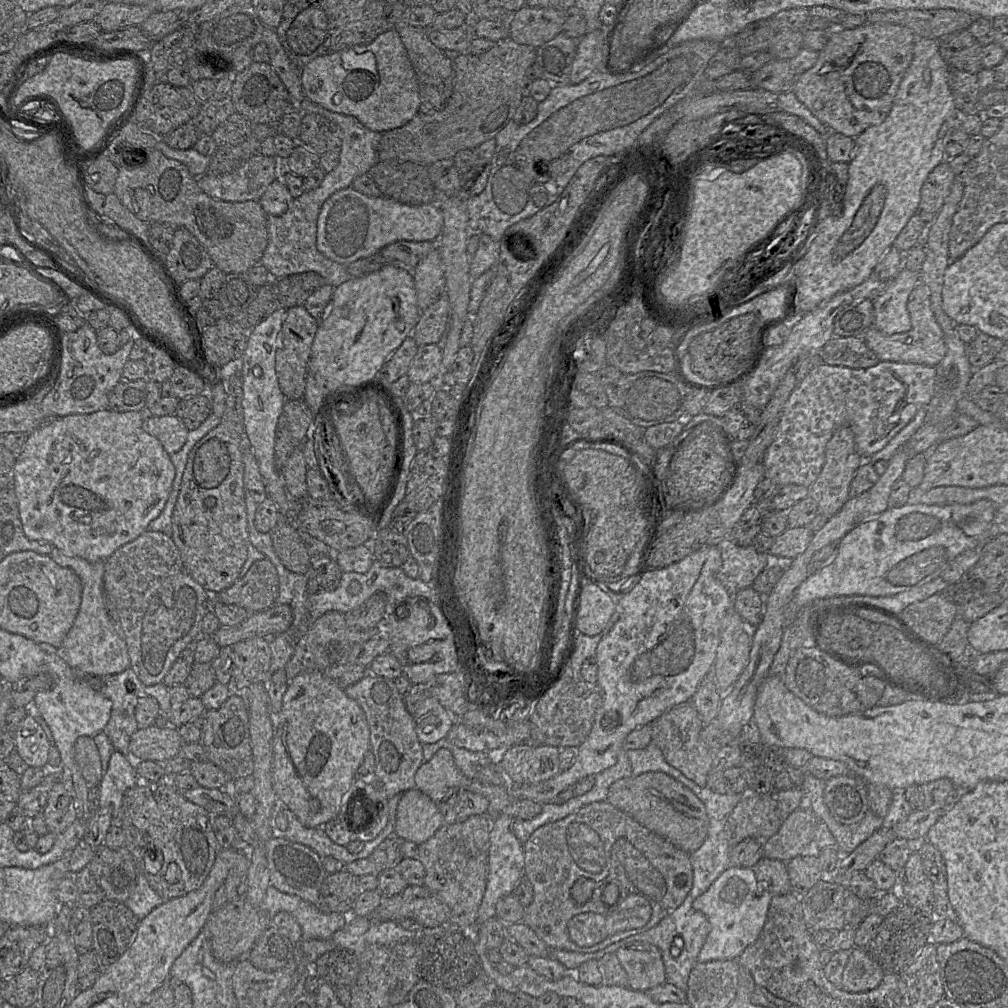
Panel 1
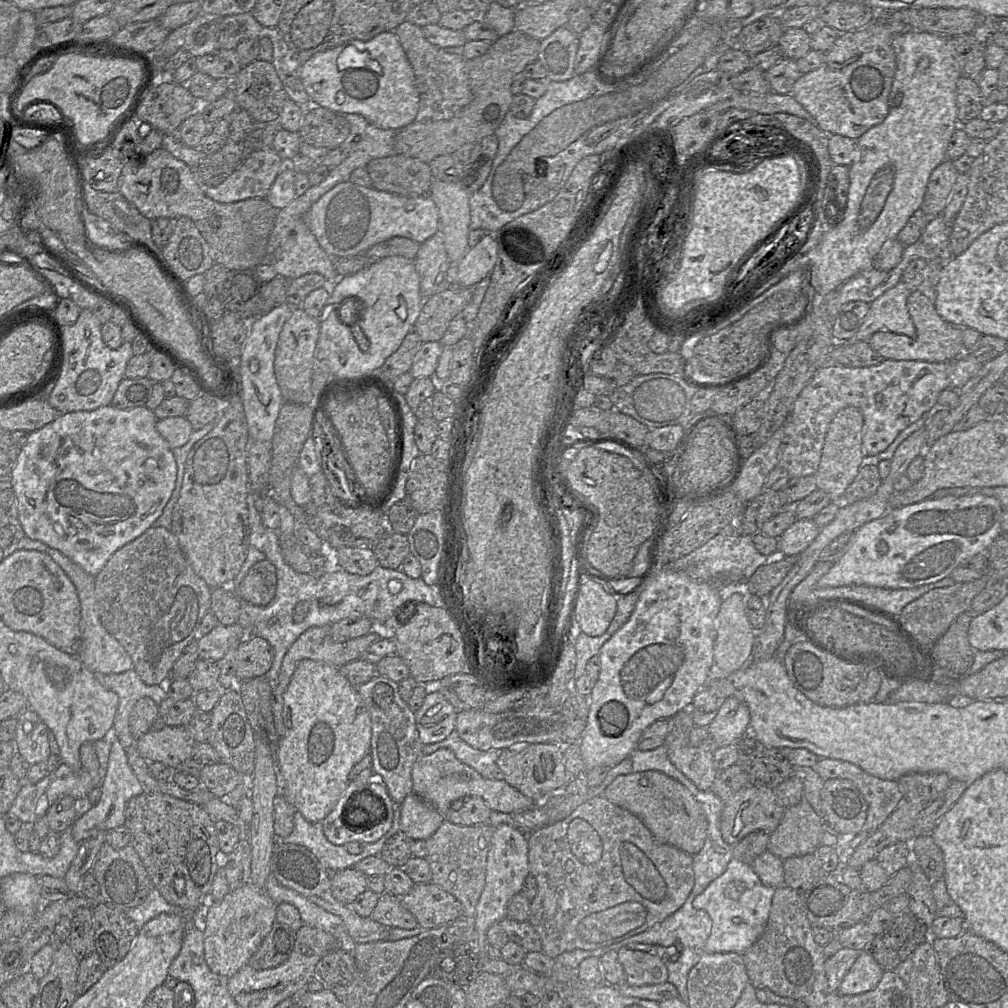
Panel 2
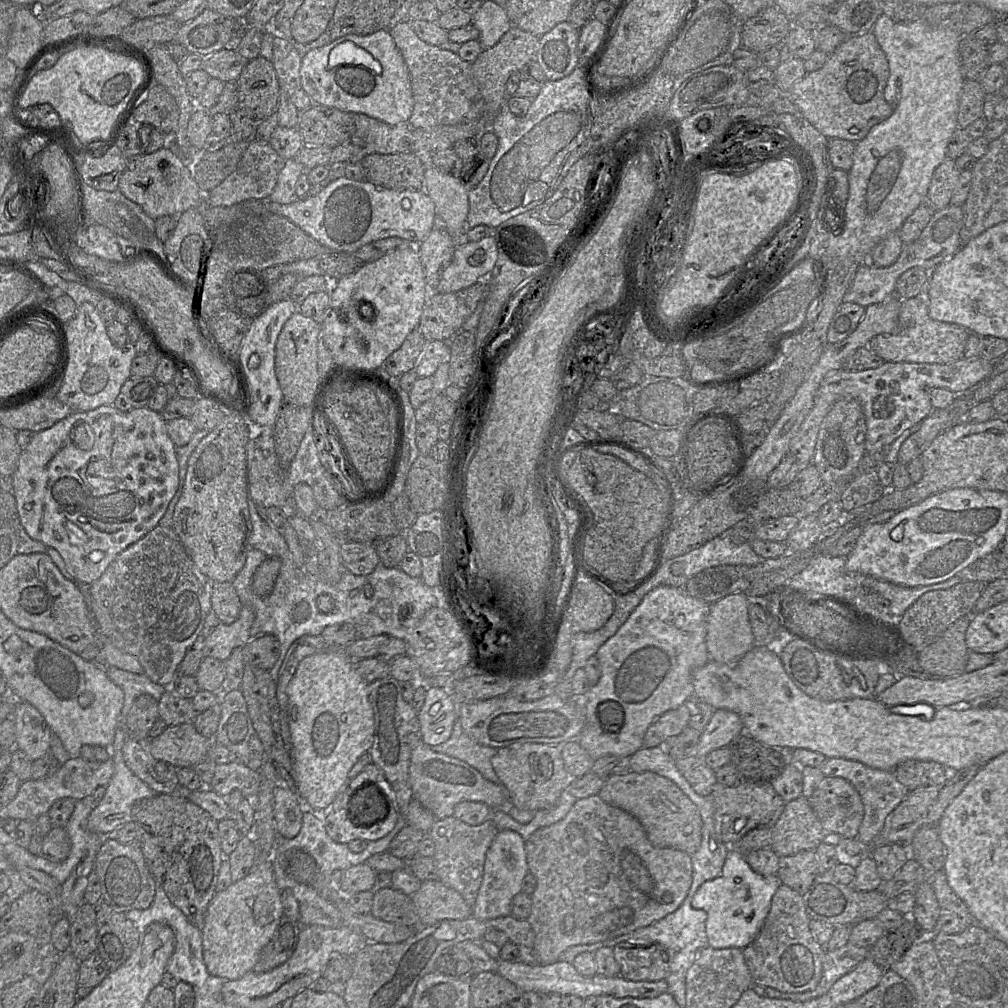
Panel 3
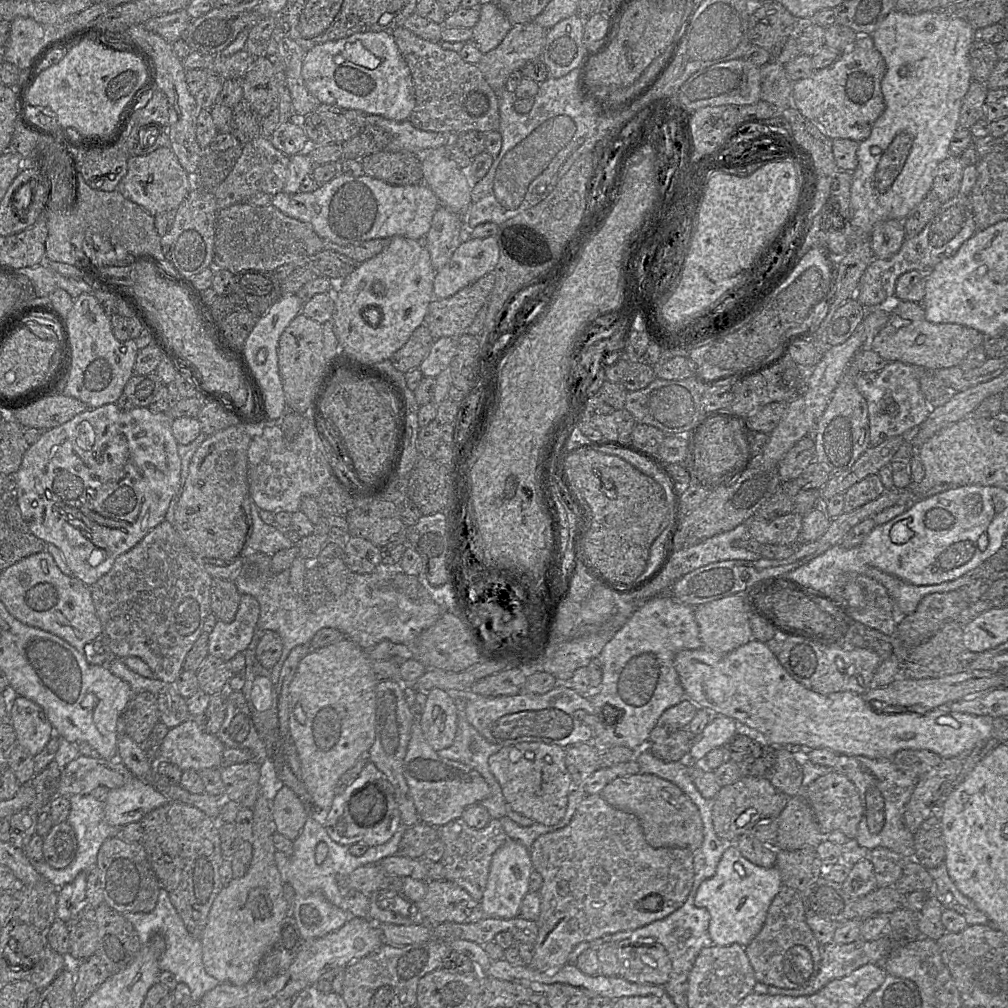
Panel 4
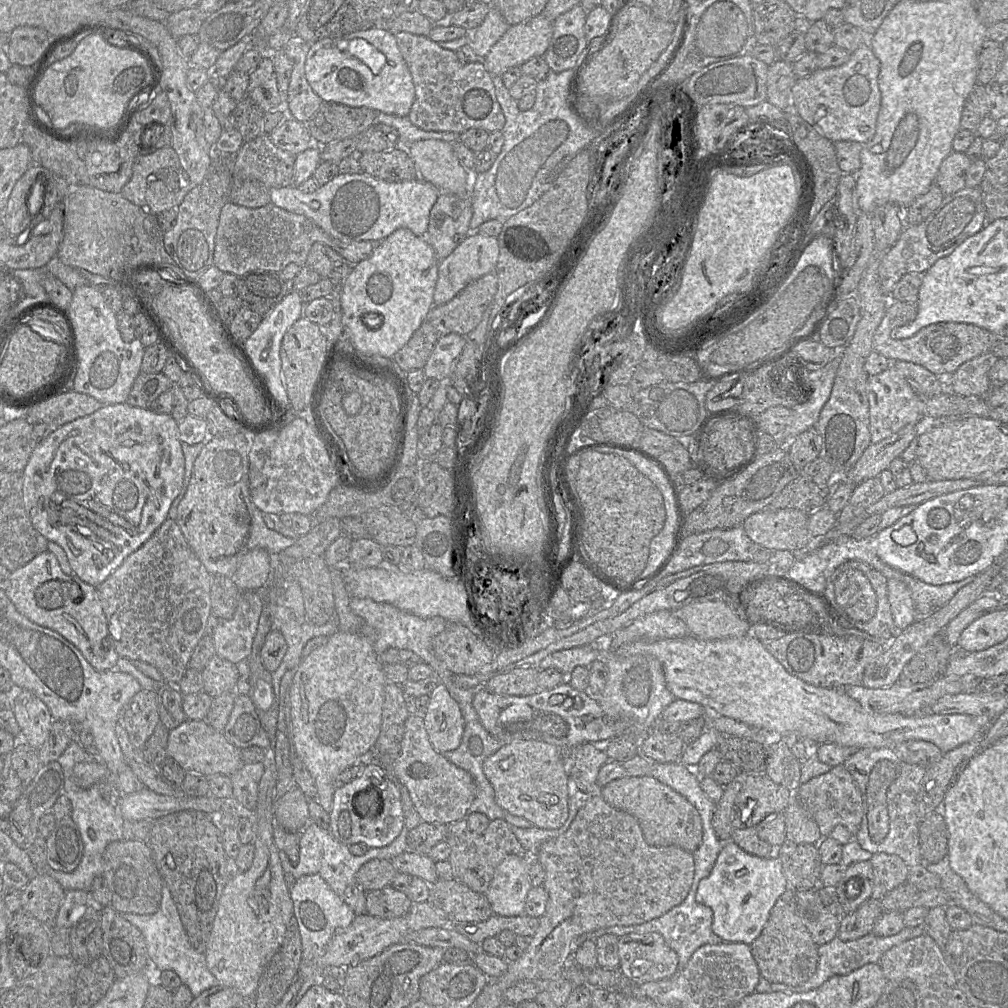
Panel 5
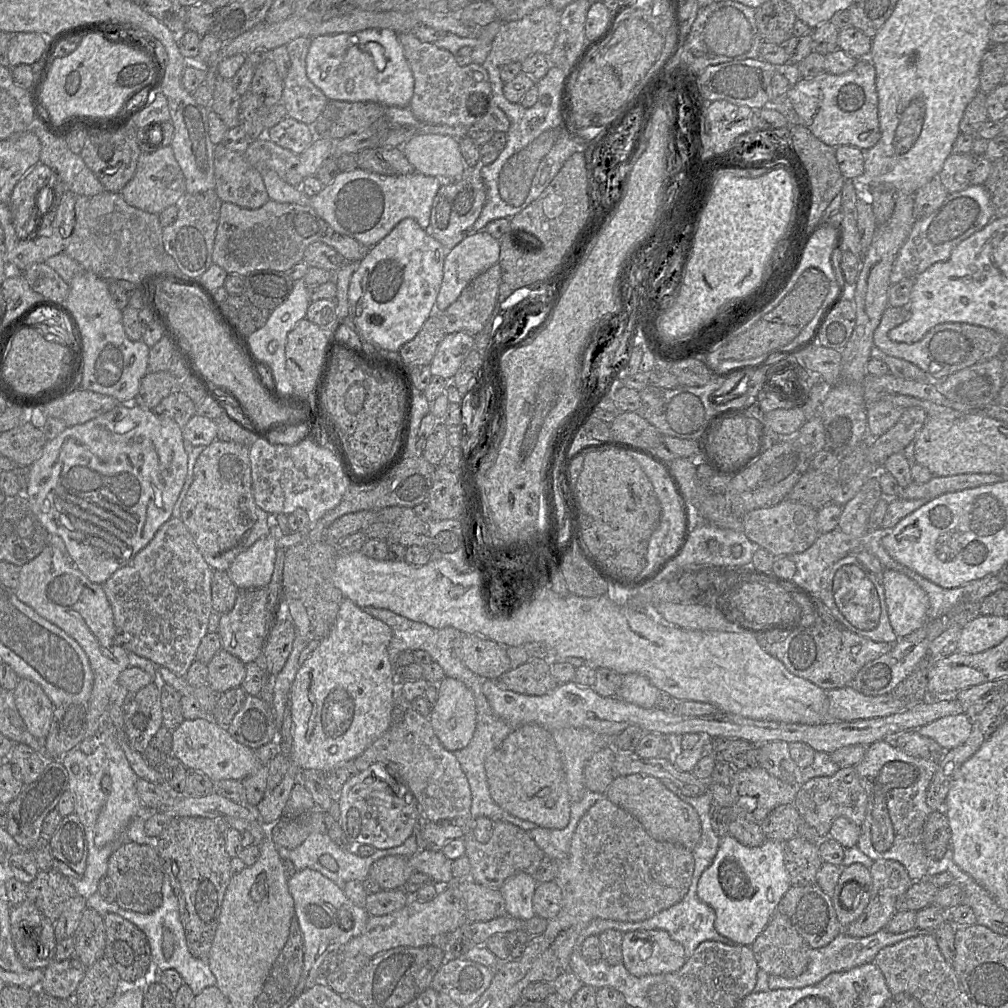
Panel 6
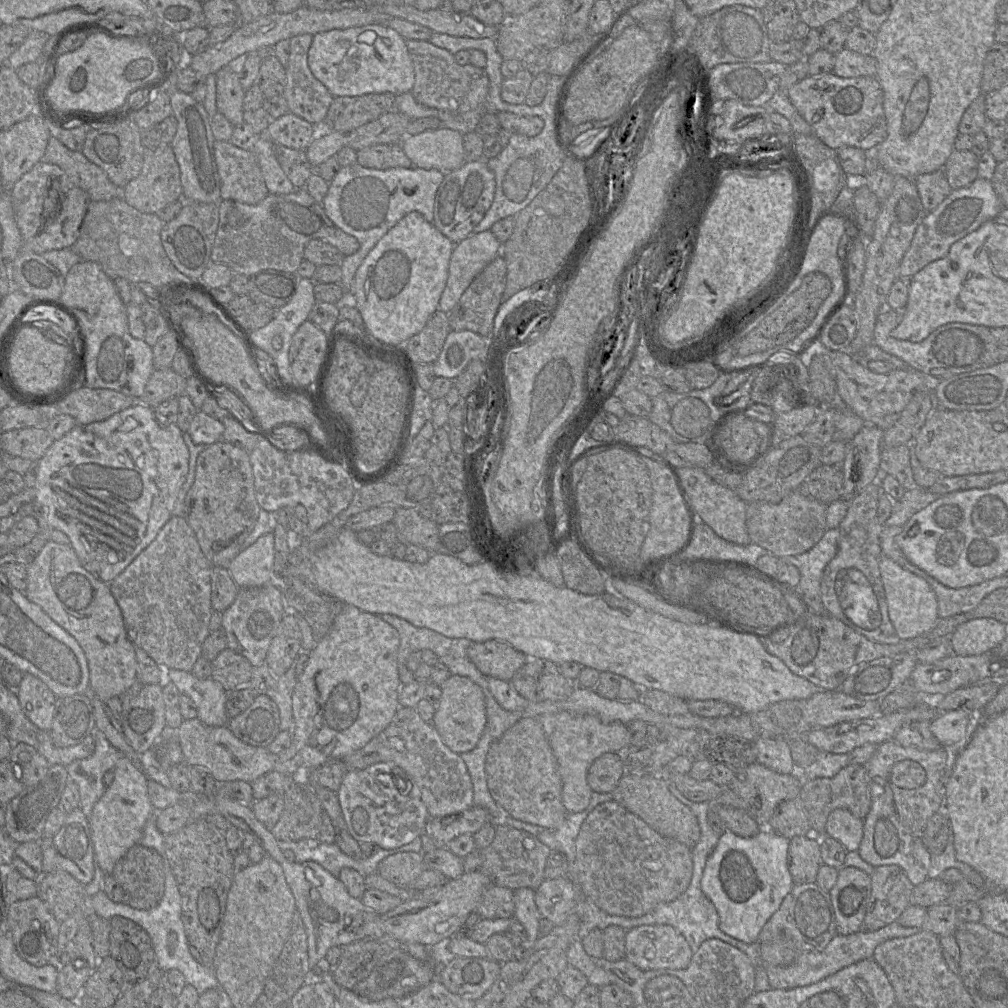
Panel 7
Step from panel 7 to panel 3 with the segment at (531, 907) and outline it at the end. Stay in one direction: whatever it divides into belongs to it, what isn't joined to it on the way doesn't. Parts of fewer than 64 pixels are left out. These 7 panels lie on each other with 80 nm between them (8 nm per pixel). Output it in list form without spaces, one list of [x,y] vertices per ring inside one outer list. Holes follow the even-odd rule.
[[[499,830],[486,854],[483,881],[472,906],[474,918],[489,920],[511,914],[512,900],[522,891],[522,881],[529,871],[525,842],[517,832]]]

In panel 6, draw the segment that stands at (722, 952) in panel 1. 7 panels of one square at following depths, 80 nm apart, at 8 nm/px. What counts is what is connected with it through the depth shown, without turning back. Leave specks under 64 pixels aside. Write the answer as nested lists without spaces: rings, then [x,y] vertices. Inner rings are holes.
[[[730,834],[720,840],[720,845],[711,865],[702,873],[697,887],[699,899],[711,906],[716,914],[716,931],[736,944],[751,946],[762,933],[776,911],[777,905],[792,886],[784,864],[784,843],[766,839],[757,847],[742,845]]]

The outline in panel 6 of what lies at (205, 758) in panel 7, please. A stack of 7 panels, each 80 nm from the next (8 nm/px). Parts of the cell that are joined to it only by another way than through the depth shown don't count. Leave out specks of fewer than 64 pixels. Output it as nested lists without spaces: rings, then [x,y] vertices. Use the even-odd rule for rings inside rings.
[[[209,716],[186,720],[172,732],[172,755],[188,770],[207,775],[213,782],[233,779],[243,780],[258,771],[261,762],[253,749],[237,742],[228,732]]]

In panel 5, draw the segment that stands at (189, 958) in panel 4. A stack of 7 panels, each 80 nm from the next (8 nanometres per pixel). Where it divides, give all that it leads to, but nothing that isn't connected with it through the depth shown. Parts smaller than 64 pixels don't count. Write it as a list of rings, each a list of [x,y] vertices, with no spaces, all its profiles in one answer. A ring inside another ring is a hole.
[[[163,882],[162,900],[160,908],[154,914],[139,915],[134,913],[120,913],[121,916],[136,926],[143,934],[150,961],[159,970],[172,970],[191,991],[193,997],[199,996],[203,991],[220,985],[218,980],[208,970],[205,954],[195,950],[182,924],[177,907],[172,899],[168,886]]]

